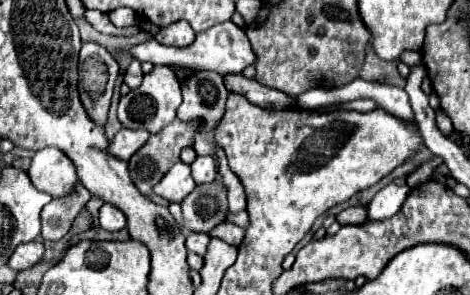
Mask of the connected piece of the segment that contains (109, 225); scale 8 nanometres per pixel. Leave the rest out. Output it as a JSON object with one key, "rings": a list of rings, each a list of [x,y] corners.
{"rings":[[[103,203],[99,209],[99,225],[105,231],[121,231],[121,229],[125,229],[127,219],[125,219],[123,211],[119,211],[115,205]]]}

